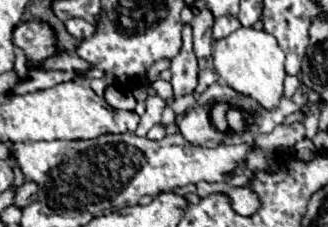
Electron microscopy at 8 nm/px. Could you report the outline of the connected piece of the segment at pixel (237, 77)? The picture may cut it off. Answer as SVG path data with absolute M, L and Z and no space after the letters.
M238 28L230 36L222 40L214 40L212 58L214 58L214 68L224 80L224 84L228 84L240 94L252 96L268 110L278 106L282 98L286 72L284 72L284 52L278 46L278 40L274 40L274 36L270 36L264 30Z

